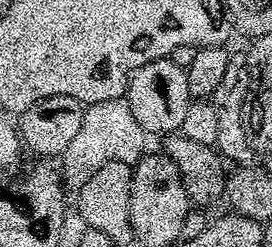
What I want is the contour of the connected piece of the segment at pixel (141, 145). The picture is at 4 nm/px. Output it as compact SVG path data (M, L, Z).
M126 98L114 100L113 102L101 102L92 104L87 108L85 122L77 138L65 150L61 158L61 179L68 189L78 190L94 178L105 166L113 166L113 162L137 165L141 163L144 156L148 155L149 137L145 130L141 130L137 118L133 114L133 106L129 106Z

